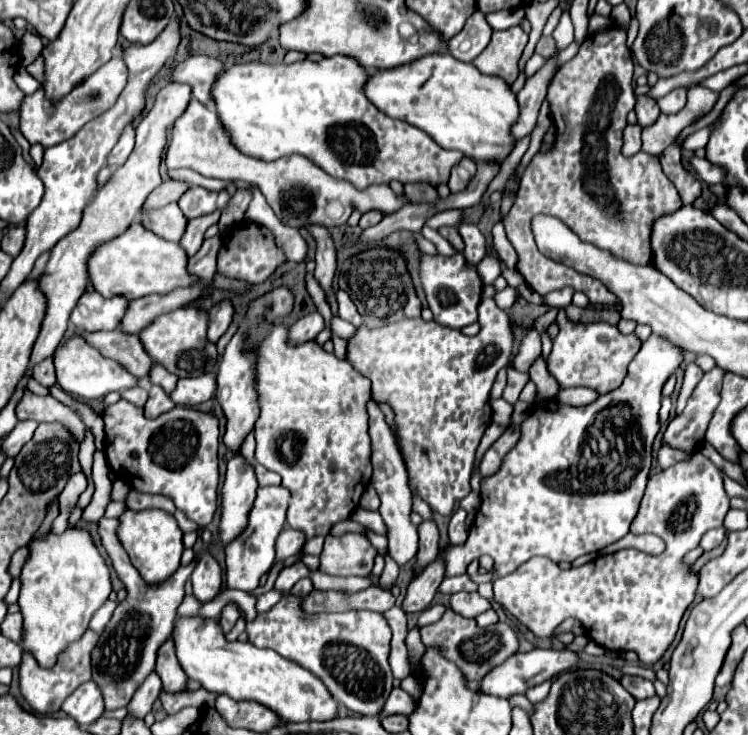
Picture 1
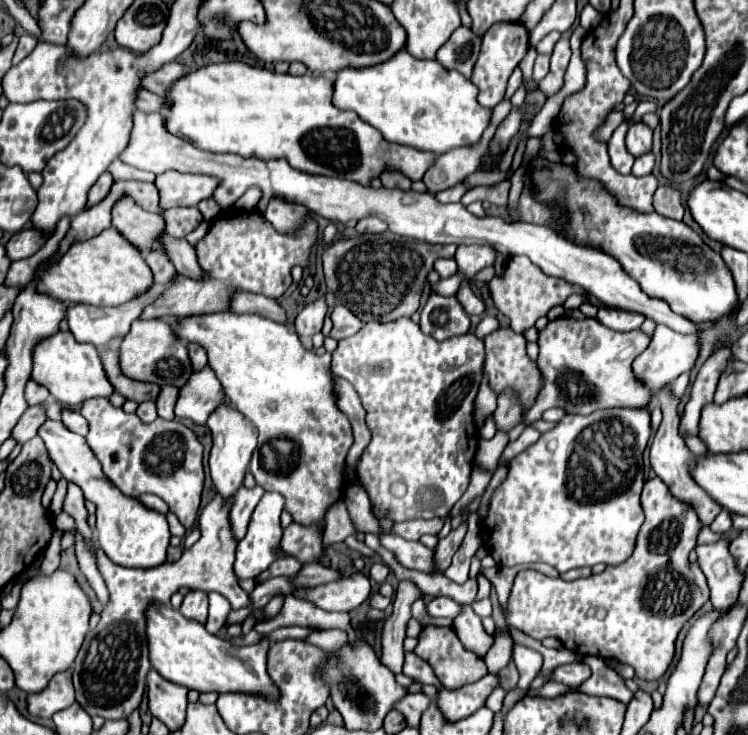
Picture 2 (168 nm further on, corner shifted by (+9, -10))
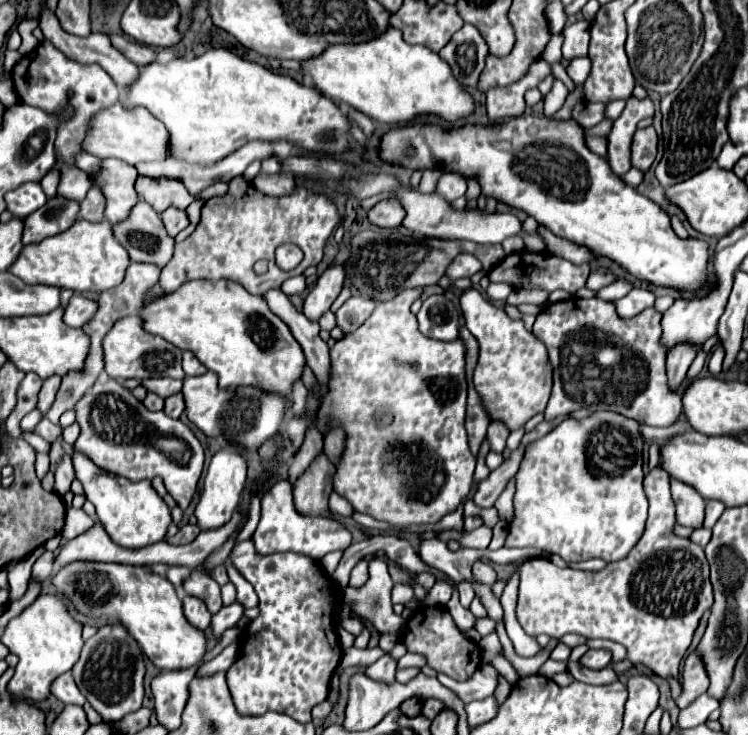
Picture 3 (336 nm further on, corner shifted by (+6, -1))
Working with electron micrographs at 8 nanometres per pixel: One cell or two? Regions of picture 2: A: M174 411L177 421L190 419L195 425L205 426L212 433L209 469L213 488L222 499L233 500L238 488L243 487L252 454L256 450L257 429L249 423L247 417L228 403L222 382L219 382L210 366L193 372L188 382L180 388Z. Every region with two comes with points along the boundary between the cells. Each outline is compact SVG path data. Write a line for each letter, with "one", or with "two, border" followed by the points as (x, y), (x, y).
A: two, border (227, 403), (222, 403), (208, 417), (206, 426)

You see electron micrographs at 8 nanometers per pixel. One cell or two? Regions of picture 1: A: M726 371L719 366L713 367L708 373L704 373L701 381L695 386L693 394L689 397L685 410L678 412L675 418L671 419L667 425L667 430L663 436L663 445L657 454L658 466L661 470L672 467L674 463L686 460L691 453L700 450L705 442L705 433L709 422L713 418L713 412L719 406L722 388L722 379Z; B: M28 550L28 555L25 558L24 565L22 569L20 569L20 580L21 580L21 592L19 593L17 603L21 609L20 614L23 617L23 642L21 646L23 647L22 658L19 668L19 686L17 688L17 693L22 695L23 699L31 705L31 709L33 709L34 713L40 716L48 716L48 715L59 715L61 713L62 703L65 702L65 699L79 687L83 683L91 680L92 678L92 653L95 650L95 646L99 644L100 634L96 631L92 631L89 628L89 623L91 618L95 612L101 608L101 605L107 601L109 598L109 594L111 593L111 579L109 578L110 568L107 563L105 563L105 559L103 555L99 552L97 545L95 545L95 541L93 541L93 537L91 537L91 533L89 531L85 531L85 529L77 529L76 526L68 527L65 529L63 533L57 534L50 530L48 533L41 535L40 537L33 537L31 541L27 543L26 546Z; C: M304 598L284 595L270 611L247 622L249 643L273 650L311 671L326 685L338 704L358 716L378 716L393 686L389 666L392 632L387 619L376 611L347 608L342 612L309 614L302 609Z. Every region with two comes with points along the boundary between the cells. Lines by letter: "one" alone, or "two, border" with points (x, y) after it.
A: two, border (663, 444), (677, 448), (690, 453)
B: two, border (88, 627), (57, 656), (55, 662), (50, 667), (43, 667), (28, 651), (23, 650)
C: one

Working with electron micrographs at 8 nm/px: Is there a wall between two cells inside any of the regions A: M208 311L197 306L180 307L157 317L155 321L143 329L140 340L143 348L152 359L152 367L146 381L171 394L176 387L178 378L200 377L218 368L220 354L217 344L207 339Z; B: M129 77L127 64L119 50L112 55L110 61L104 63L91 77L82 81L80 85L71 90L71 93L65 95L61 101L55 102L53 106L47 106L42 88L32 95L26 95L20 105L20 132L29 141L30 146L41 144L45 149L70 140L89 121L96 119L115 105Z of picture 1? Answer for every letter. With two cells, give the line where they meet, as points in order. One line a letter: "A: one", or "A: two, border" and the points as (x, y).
A: two, border (152, 362), (155, 361), (161, 364), (177, 378)
B: one

